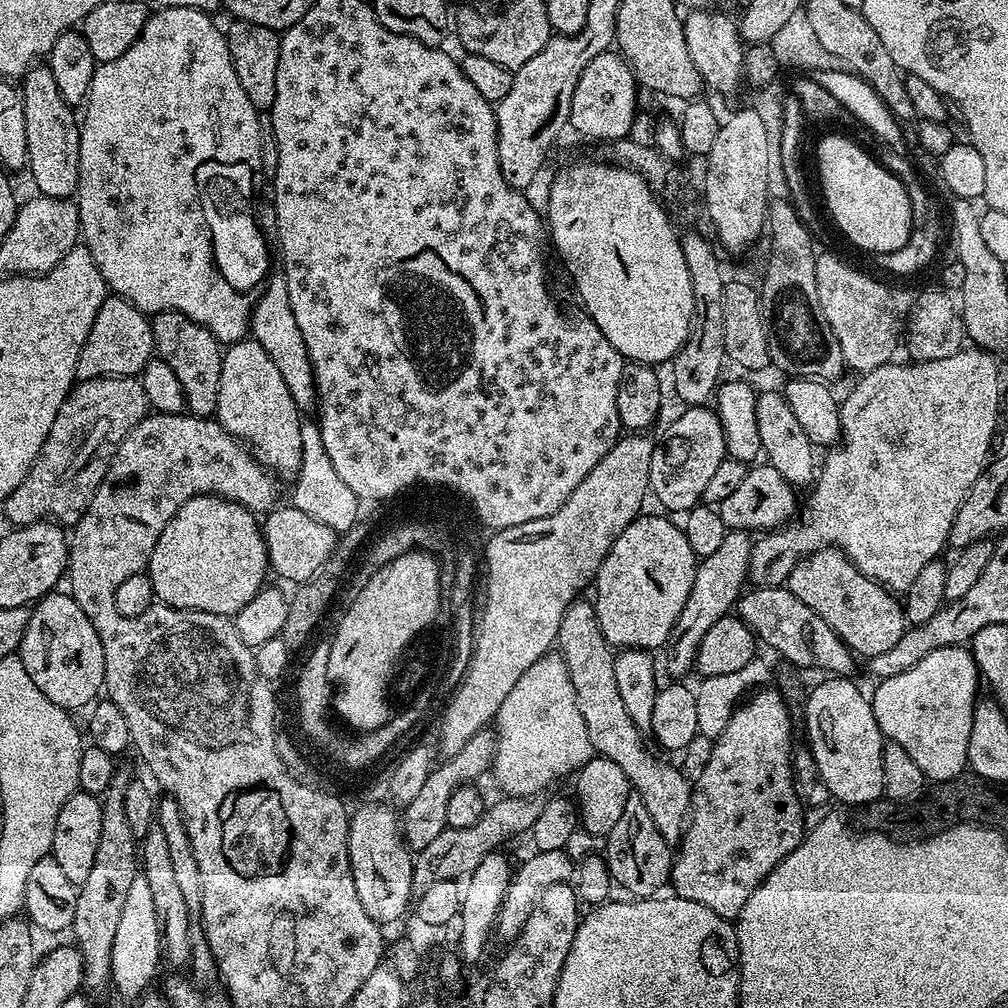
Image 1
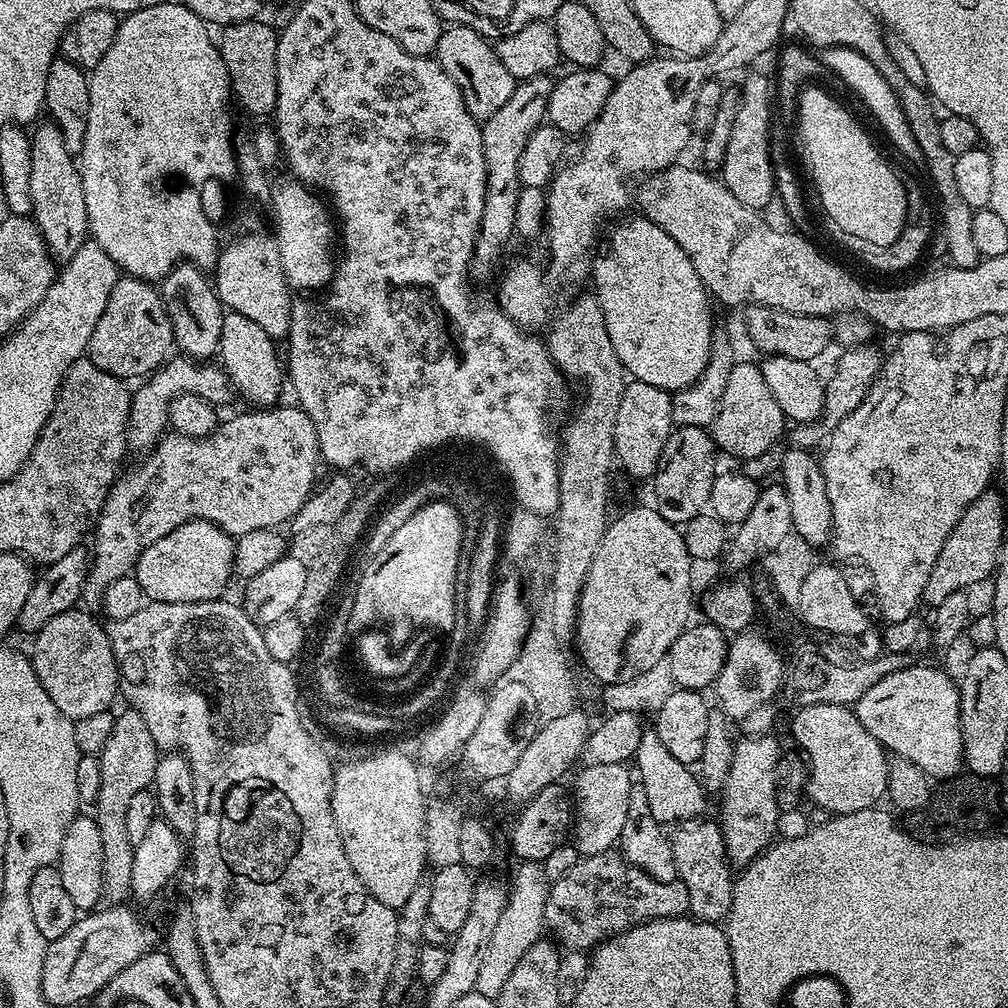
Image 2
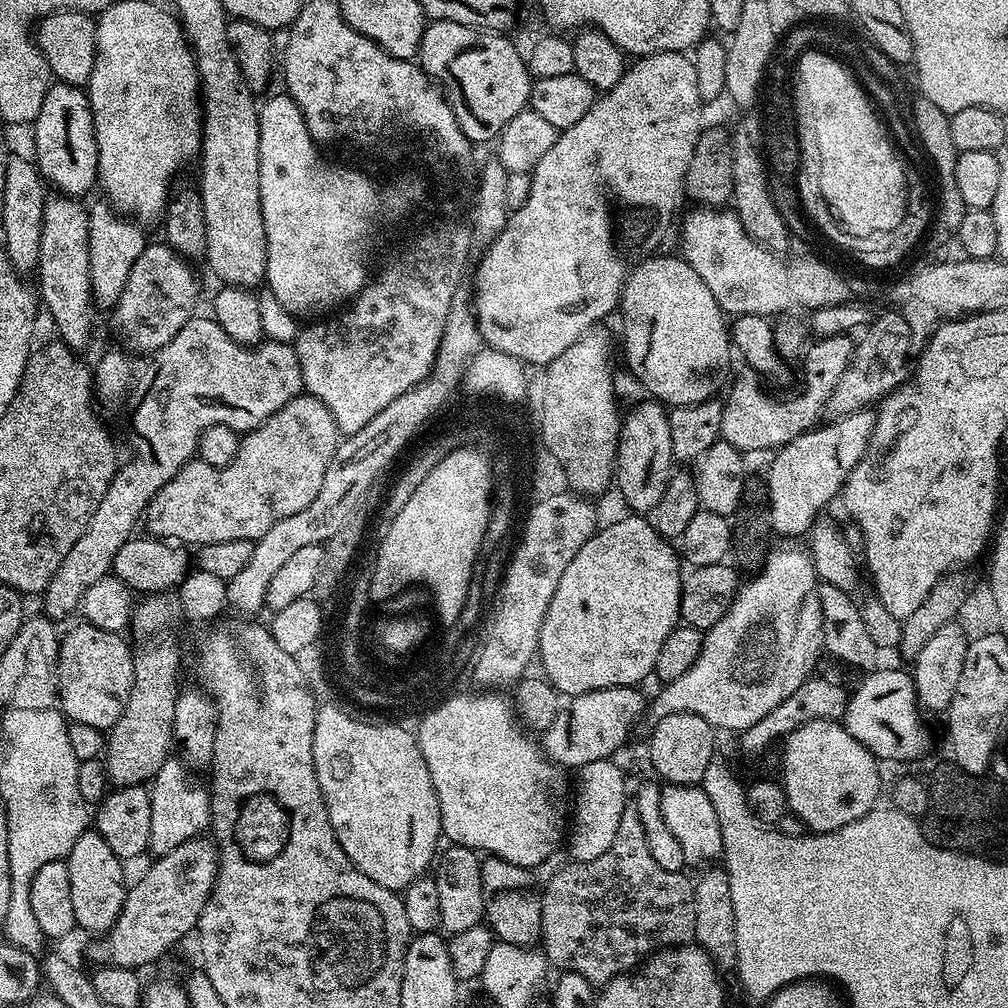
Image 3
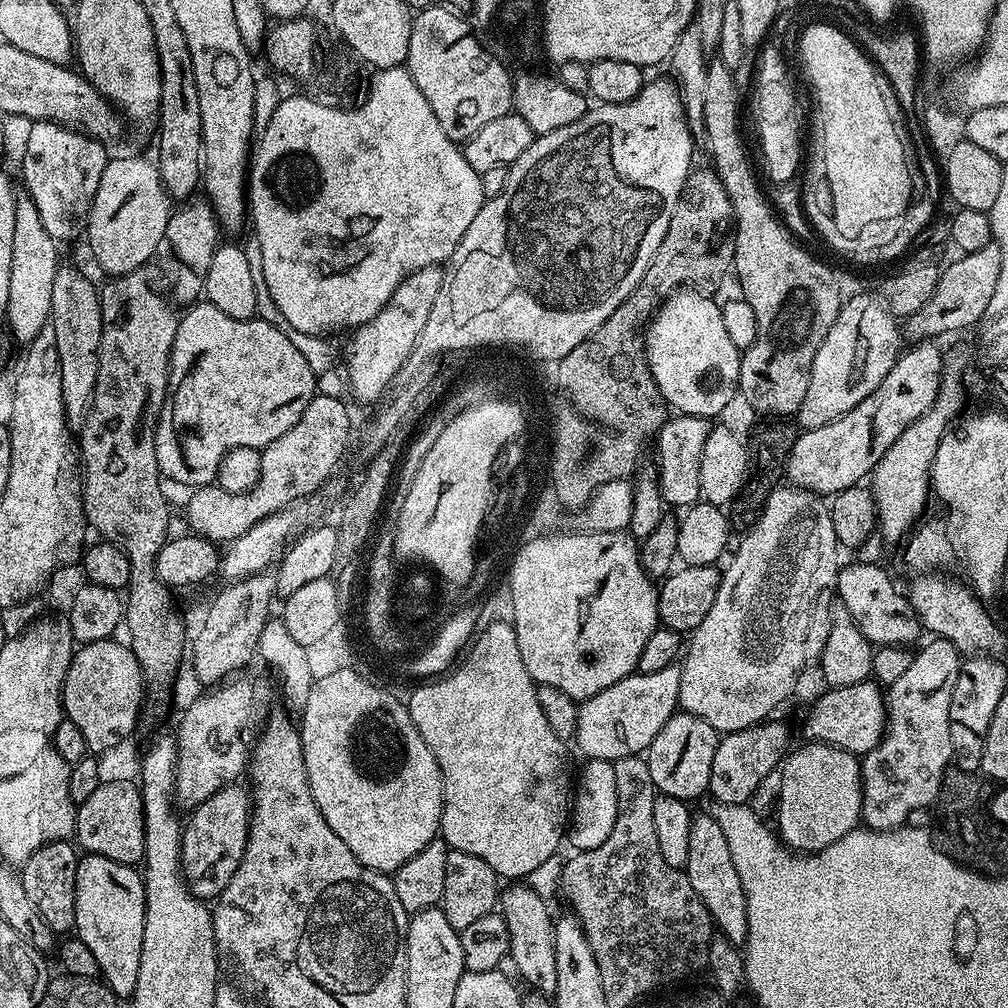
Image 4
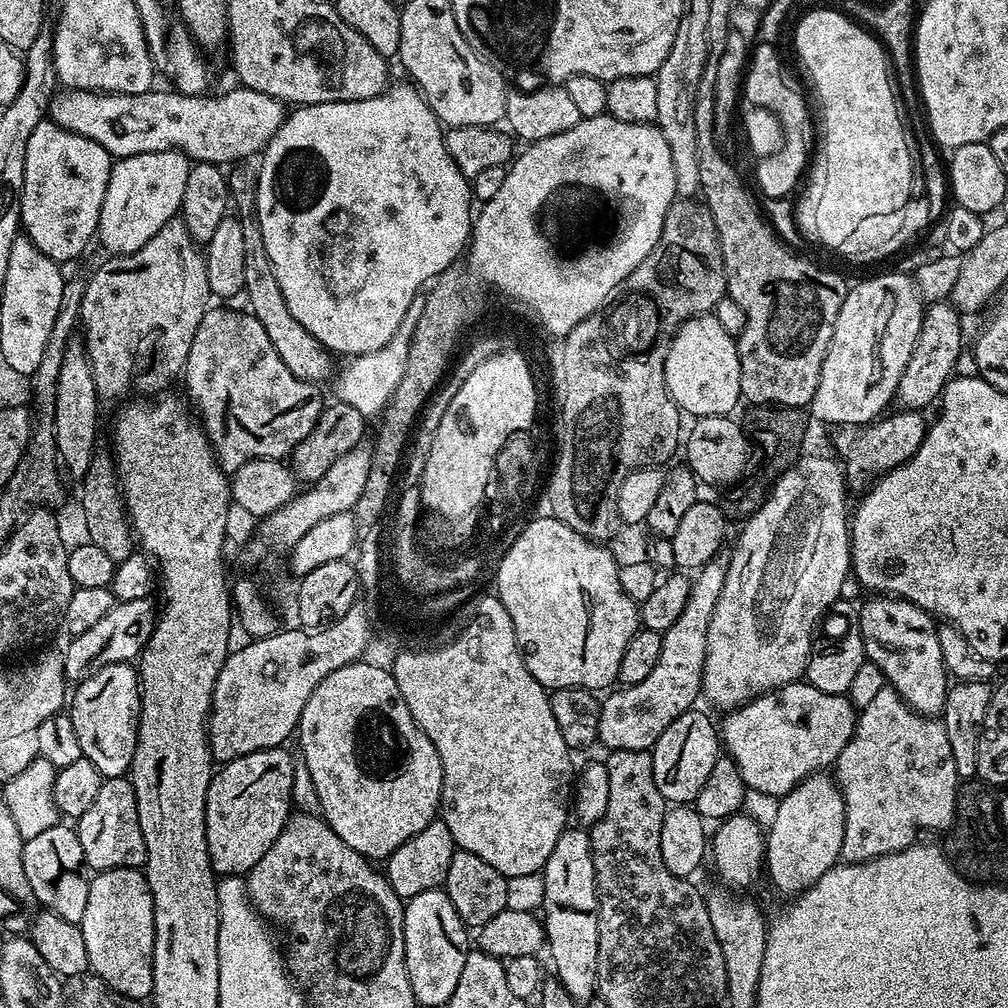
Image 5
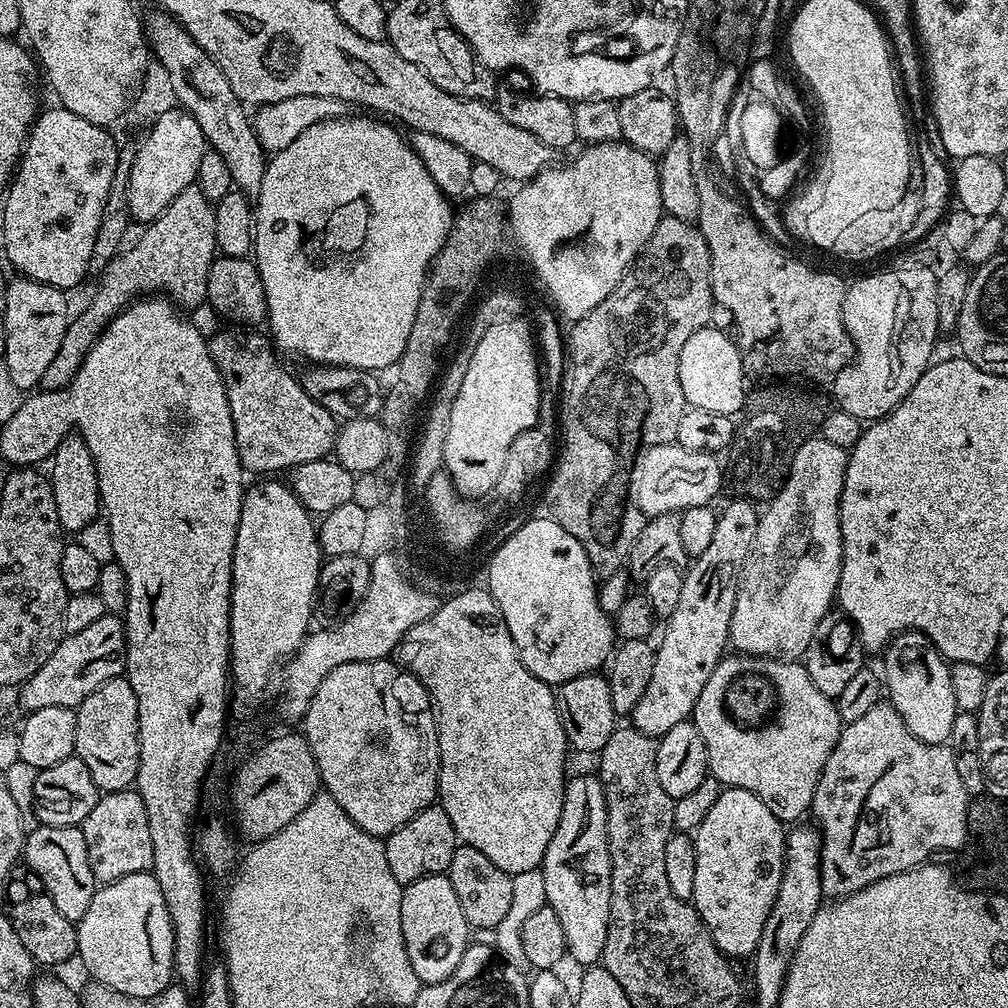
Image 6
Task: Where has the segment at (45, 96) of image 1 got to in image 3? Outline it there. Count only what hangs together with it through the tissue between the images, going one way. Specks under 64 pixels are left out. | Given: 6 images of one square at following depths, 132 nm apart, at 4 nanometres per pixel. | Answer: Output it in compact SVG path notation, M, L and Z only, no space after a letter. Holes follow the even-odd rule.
M52 194L44 201L42 214L42 247L38 249L38 266L35 275L40 276L38 296L48 307L52 320L56 323L55 335L63 340L67 348L81 350L92 340L92 312L94 301L92 287L90 286L90 221L88 221L88 208L79 199L63 194Z

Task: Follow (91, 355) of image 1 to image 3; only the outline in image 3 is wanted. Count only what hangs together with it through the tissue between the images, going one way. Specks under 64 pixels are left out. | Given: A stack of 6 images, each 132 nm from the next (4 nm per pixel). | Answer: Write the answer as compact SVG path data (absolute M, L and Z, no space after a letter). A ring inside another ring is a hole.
M167 242L159 243L145 243L142 254L134 258L134 266L130 266L130 278L126 278L126 290L122 290L122 298L118 298L111 313L116 332L120 335L119 343L133 353L156 353L166 346L166 342L170 342L170 338L174 338L174 334L178 334L178 330L182 330L182 326L186 326L188 320L193 319L197 311L200 284L196 281L195 270Z

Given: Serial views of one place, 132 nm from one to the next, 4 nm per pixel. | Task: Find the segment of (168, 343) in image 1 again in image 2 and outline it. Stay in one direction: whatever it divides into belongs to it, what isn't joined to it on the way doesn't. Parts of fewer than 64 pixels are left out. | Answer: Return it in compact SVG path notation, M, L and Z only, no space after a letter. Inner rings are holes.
M181 262L171 268L158 291L170 318L173 345L189 360L208 362L219 353L226 309L218 298L213 281L204 276L207 276L205 269L197 264Z

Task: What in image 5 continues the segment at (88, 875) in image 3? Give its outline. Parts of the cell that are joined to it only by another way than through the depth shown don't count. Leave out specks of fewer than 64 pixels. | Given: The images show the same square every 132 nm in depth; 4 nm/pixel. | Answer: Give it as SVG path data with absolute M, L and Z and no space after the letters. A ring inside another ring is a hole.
M139 868L97 871L89 879L86 914L82 914L79 925L86 941L89 969L131 1002L147 1001L154 980L154 902L147 875Z

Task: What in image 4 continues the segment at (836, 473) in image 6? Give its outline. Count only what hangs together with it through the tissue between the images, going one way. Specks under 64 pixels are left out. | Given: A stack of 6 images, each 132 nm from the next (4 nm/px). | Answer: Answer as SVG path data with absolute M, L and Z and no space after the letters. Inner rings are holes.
M777 486L772 489L770 498L766 502L763 512L761 512L758 522L753 528L748 529L739 537L740 545L731 553L732 561L728 564L728 569L723 569L720 577L720 585L718 586L718 598L714 598L714 606L710 606L710 611L706 614L706 618L702 618L702 622L698 622L698 626L691 632L686 640L686 651L682 656L680 669L680 708L683 711L694 714L698 718L702 718L706 722L710 722L710 726L714 726L717 733L737 732L738 730L746 730L750 726L759 724L771 717L772 712L792 691L796 688L796 683L800 680L800 675L804 672L804 667L808 664L808 659L815 657L819 653L822 644L819 639L808 640L812 636L812 631L816 628L816 611L820 608L820 599L823 598L824 592L831 593L836 586L836 579L842 567L840 554L842 547L836 540L834 525L831 522L831 514L829 505L817 493L807 492L804 488L795 486Z

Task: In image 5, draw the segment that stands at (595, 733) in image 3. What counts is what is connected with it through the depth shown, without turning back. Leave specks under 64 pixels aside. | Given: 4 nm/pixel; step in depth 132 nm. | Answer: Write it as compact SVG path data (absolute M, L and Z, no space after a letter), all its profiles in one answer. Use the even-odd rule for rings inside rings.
M714 559L695 573L686 610L678 614L678 622L670 626L670 630L662 633L664 641L662 654L658 654L658 666L650 670L650 675L644 681L617 687L605 695L609 695L608 697L603 697L598 720L598 740L601 745L605 744L606 749L649 751L658 742L662 730L666 730L666 726L670 726L674 718L678 718L695 705L692 703L695 702L696 696L698 700L702 692L700 683L706 662L706 630L710 626L710 618L714 618L714 606L718 606L718 598L722 594L722 586L728 573L727 567L720 563L719 559Z

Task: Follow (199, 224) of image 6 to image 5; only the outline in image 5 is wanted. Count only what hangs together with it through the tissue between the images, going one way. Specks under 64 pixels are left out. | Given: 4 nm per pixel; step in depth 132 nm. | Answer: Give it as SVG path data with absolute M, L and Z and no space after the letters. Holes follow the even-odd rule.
M173 218L158 230L158 234L154 234L154 238L150 238L150 242L146 242L146 246L142 246L142 250L134 250L134 254L125 256L112 256L105 264L97 266L92 277L87 277L78 324L81 329L84 327L82 343L88 351L96 394L101 401L120 402L133 393L163 393L167 389L164 387L183 373L198 322L202 322L210 307L204 252L196 248L199 248L198 242L190 230L186 230L184 219Z

